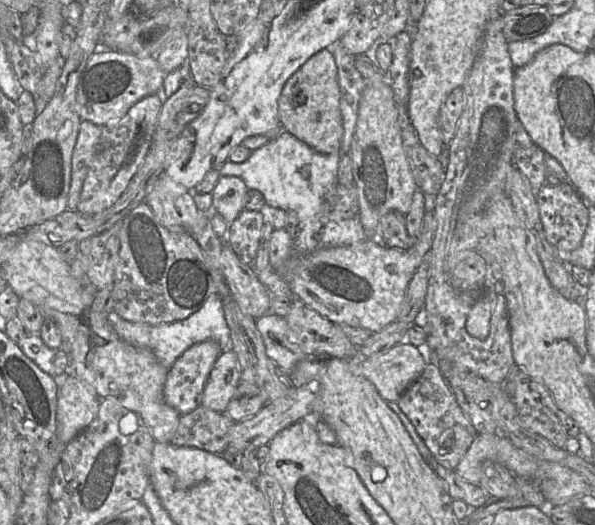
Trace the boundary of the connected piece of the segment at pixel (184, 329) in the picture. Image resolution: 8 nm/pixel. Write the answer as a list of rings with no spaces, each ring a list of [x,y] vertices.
[[[216,293],[211,294],[201,308],[189,317],[171,323],[152,325],[143,322],[129,322],[120,318],[114,310],[110,311],[107,319],[122,340],[136,347],[151,350],[157,360],[167,369],[186,349],[199,342],[213,340],[218,343],[222,352],[232,350],[230,329],[224,317],[223,300]]]

